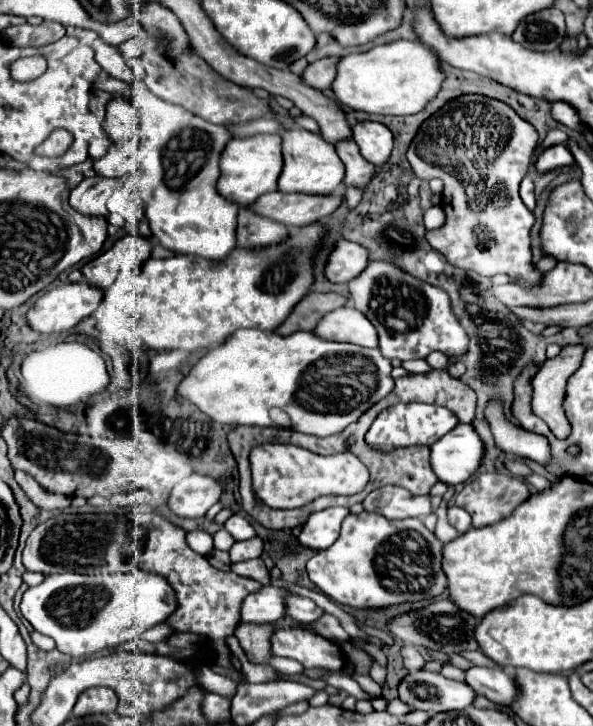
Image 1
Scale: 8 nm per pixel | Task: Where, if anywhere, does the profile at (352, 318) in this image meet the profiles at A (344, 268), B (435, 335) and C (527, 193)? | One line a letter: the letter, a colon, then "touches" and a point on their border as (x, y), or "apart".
A: apart
B: touches (367, 319)
C: apart

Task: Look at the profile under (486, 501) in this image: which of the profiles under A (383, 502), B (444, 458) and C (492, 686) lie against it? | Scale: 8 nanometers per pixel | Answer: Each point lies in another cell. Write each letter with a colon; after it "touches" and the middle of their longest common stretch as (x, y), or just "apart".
A: apart
B: touches (474, 475)
C: apart

